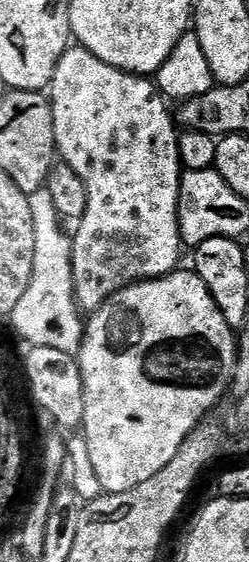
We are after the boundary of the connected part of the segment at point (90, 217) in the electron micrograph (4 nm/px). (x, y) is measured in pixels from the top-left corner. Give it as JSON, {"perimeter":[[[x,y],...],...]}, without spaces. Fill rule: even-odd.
{"perimeter":[[[71,48],[64,52],[60,64],[56,64],[56,72],[52,76],[48,87],[48,97],[52,108],[52,120],[54,121],[54,145],[61,161],[67,162],[80,176],[80,180],[86,189],[86,211],[81,222],[77,223],[73,231],[72,241],[72,272],[74,273],[74,295],[79,307],[83,311],[93,312],[99,310],[105,302],[116,292],[120,292],[126,286],[134,282],[145,282],[147,278],[162,278],[166,274],[172,274],[179,269],[184,251],[184,243],[180,236],[180,224],[178,223],[178,201],[180,200],[180,180],[184,169],[180,160],[180,148],[178,147],[179,127],[176,125],[175,115],[169,110],[167,99],[161,90],[149,77],[140,74],[126,74],[120,68],[112,68],[112,64],[104,64],[104,60],[98,60],[92,56],[92,52],[81,48]]]}

